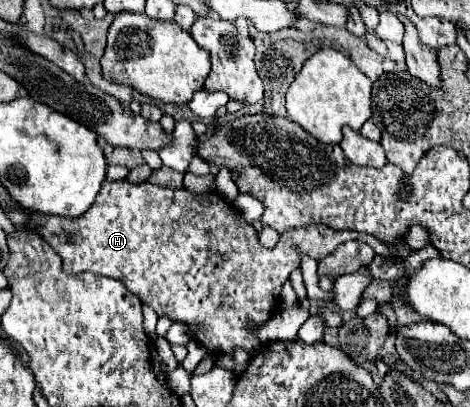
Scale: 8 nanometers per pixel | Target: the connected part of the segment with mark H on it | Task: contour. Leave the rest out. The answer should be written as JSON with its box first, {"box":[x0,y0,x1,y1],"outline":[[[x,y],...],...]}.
{"box":[27,180,413,354],"outline":[[[105,180],[105,182],[103,182],[103,188],[101,188],[101,192],[99,192],[99,200],[95,200],[95,204],[93,204],[83,216],[79,216],[79,218],[71,219],[61,216],[43,216],[43,214],[31,212],[31,210],[27,210],[27,214],[29,214],[27,228],[29,228],[29,230],[35,230],[39,236],[43,234],[43,238],[51,244],[51,248],[55,248],[55,252],[57,252],[57,248],[59,248],[59,256],[61,256],[61,260],[63,260],[63,272],[65,272],[65,274],[93,272],[93,274],[107,276],[107,278],[113,278],[113,280],[123,282],[133,294],[139,296],[139,300],[141,300],[143,304],[151,306],[151,308],[157,312],[157,316],[167,316],[167,318],[171,318],[173,322],[183,322],[183,324],[189,328],[189,336],[191,336],[195,342],[203,344],[210,353],[223,352],[223,354],[233,354],[235,348],[243,348],[243,350],[247,350],[247,352],[253,352],[253,350],[256,350],[260,346],[259,341],[249,332],[249,328],[251,328],[251,326],[261,326],[261,324],[265,324],[265,322],[273,316],[273,310],[277,310],[277,306],[281,304],[281,286],[283,286],[283,282],[285,282],[285,280],[289,278],[289,274],[301,264],[299,254],[307,254],[307,256],[311,256],[311,258],[315,258],[315,260],[318,261],[321,260],[321,258],[325,258],[327,254],[335,252],[335,248],[337,248],[339,244],[347,242],[347,240],[365,242],[365,244],[369,244],[379,256],[391,256],[391,254],[393,254],[393,256],[397,256],[397,258],[405,258],[405,256],[409,256],[409,254],[413,252],[405,242],[399,242],[399,244],[389,246],[389,244],[383,244],[383,242],[375,240],[371,234],[361,234],[361,232],[351,232],[351,230],[335,232],[335,230],[331,230],[331,228],[323,228],[323,224],[317,224],[317,226],[313,224],[311,228],[299,228],[299,230],[283,232],[281,238],[279,238],[279,242],[277,242],[277,246],[269,250],[269,248],[263,248],[263,246],[259,244],[259,238],[257,238],[255,228],[253,228],[251,224],[247,224],[245,218],[239,214],[239,210],[237,210],[233,204],[229,204],[225,198],[221,198],[219,192],[213,190],[213,192],[205,192],[205,194],[195,194],[195,192],[191,192],[191,190],[187,190],[187,188],[177,188],[177,190],[173,190],[173,188],[161,188],[161,186],[155,186],[155,184],[149,184],[149,182],[131,184],[131,182],[127,182],[127,180],[119,180],[119,182],[107,182],[107,180]]]}

